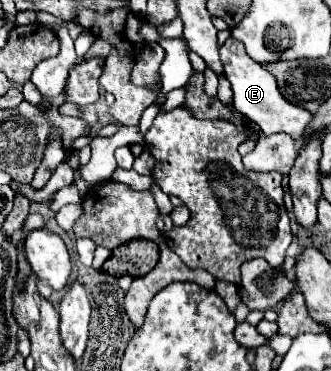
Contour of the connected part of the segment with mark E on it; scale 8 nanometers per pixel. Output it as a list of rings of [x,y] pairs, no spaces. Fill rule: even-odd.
[[[232,36],[220,48],[220,58],[222,58],[222,64],[224,64],[226,78],[230,80],[232,90],[234,90],[234,108],[236,108],[236,112],[240,112],[248,120],[256,122],[260,126],[262,134],[266,134],[266,136],[276,134],[276,132],[286,132],[294,140],[298,140],[302,136],[306,124],[310,122],[312,114],[308,110],[302,110],[300,106],[294,106],[292,102],[286,102],[286,98],[282,98],[280,90],[278,90],[276,78],[262,64],[254,62],[246,54],[244,46],[240,42],[236,42]]]

